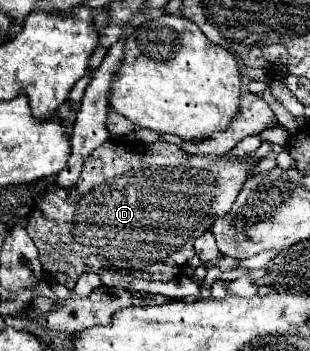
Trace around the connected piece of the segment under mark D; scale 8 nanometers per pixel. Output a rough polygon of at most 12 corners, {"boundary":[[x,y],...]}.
{"boundary":[[106,141],[26,229],[68,289],[168,283],[256,161]]}

